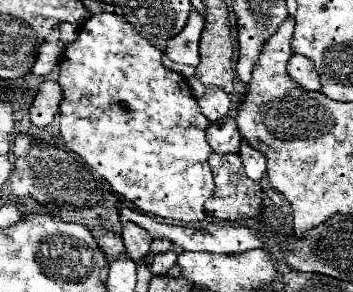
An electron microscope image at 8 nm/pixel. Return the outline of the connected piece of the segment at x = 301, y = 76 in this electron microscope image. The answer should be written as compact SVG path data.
M294 55L288 63L290 77L304 89L320 91L320 75L314 69L314 63L302 55Z

